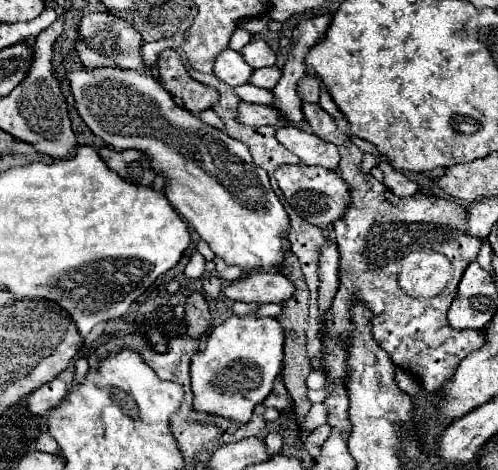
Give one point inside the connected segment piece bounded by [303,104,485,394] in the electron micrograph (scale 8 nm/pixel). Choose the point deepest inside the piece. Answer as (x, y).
(378, 228)

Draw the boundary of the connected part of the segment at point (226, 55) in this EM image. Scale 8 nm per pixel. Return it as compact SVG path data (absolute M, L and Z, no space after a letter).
M225 48L213 66L213 72L219 80L223 80L229 86L241 86L247 82L247 78L251 76L251 68L249 64L243 60L243 56L231 48Z

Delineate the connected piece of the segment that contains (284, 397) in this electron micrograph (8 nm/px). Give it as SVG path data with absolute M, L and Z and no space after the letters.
M281 376L275 378L273 390L271 390L271 394L265 398L263 406L267 406L267 408L275 408L275 410L279 410L279 412L285 410L287 406L291 406L291 396L289 396L289 392L287 392L287 388L285 388Z

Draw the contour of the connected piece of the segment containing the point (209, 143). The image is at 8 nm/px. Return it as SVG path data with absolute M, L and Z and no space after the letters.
M81 68L67 70L67 80L75 98L77 114L95 136L103 138L103 142L115 150L141 150L151 156L151 160L163 162L151 164L151 170L165 178L163 192L167 200L217 256L221 256L227 264L241 266L243 272L251 272L253 268L279 268L287 248L289 218L269 184L267 172L253 164L245 144L233 140L223 130L205 124L201 118L173 102L171 94L159 84L151 70Z

